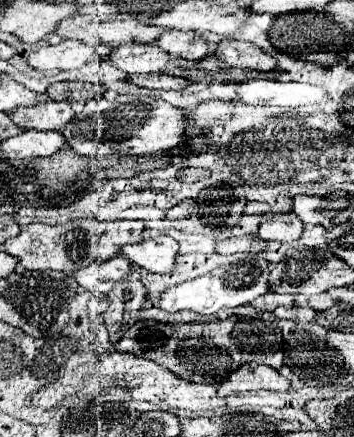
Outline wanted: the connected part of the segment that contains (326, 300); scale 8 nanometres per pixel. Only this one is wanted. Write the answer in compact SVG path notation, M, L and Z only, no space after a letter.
M321 293L315 297L305 297L305 295L295 295L295 303L297 305L307 305L315 311L327 311L329 307L333 307L337 301L329 295L329 293Z

